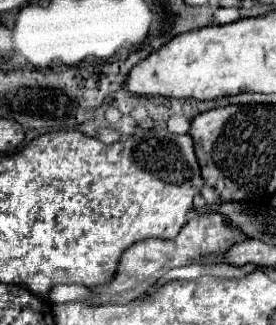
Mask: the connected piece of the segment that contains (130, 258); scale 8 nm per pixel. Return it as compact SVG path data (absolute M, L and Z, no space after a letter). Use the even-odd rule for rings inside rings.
M209 212L209 214L201 214L201 216L191 216L191 220L183 226L181 234L173 240L173 242L165 242L165 240L145 240L145 242L137 242L137 246L131 246L125 252L125 258L121 258L121 266L117 272L117 282L113 282L113 286L97 286L91 288L95 292L95 298L91 302L95 304L115 304L115 302L131 302L135 298L139 298L141 294L147 292L149 286L153 286L165 272L179 268L179 266L191 266L191 264L201 264L207 256L211 254L221 254L225 250L229 250L233 244L239 244L247 240L247 236L243 232L239 232L237 228L229 226L223 214L217 212Z

